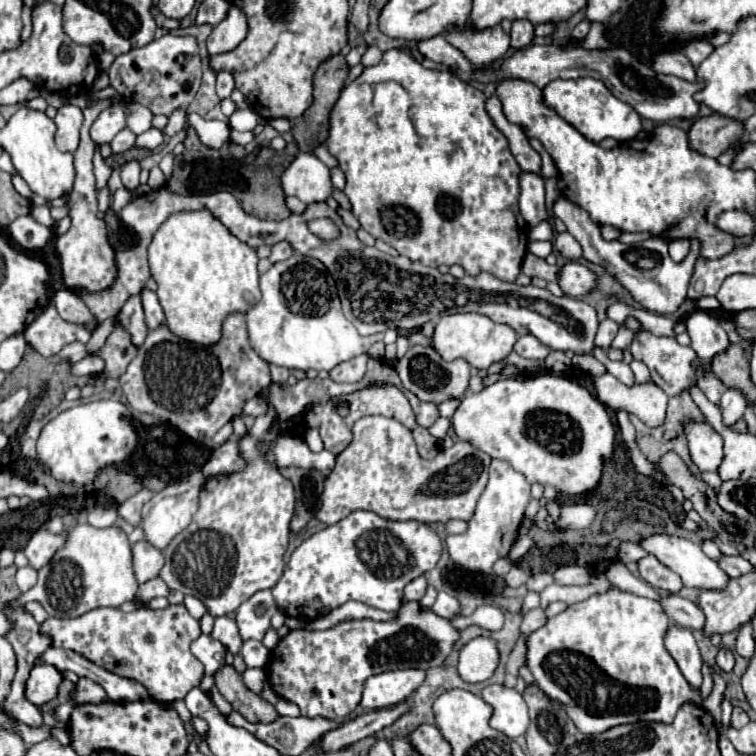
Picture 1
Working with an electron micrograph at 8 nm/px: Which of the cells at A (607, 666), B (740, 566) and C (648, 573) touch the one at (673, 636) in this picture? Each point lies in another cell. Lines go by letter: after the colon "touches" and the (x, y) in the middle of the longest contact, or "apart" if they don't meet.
A: touches (675, 661)
B: apart
C: apart

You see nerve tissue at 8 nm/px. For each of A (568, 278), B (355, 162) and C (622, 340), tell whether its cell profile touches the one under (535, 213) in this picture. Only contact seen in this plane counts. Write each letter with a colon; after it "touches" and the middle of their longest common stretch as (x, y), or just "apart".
A: apart
B: touches (518, 203)
C: apart

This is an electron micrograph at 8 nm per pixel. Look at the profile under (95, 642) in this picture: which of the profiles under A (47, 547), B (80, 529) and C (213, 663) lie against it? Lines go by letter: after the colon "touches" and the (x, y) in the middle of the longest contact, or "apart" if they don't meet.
A: apart
B: touches (85, 612)
C: touches (195, 656)

